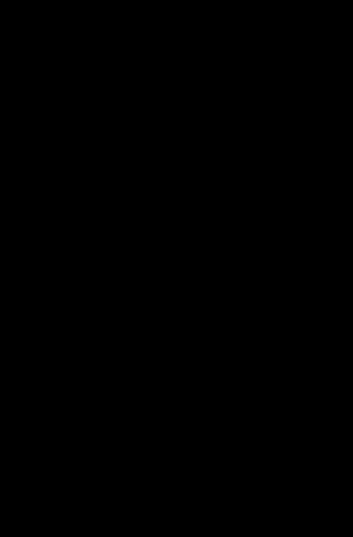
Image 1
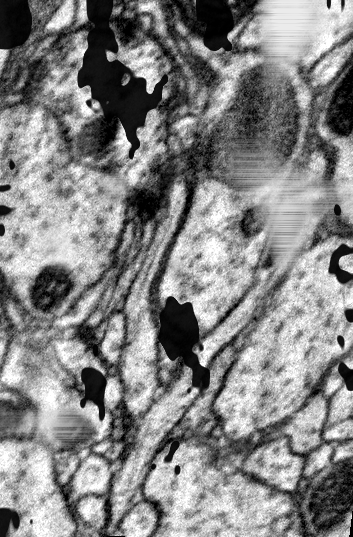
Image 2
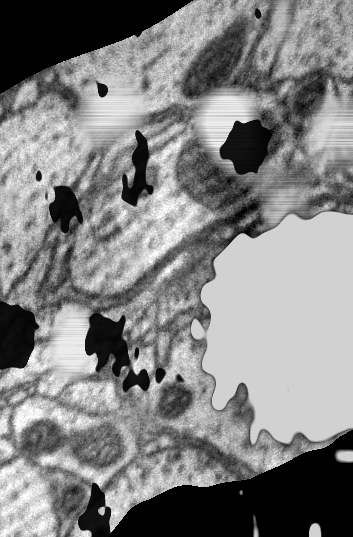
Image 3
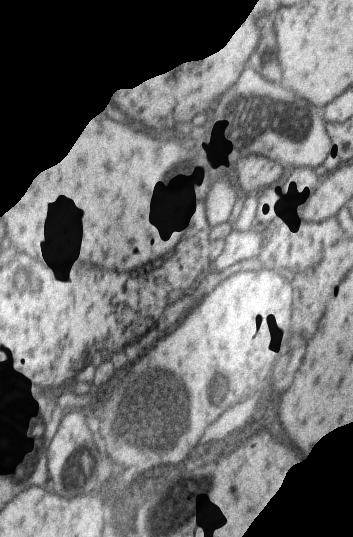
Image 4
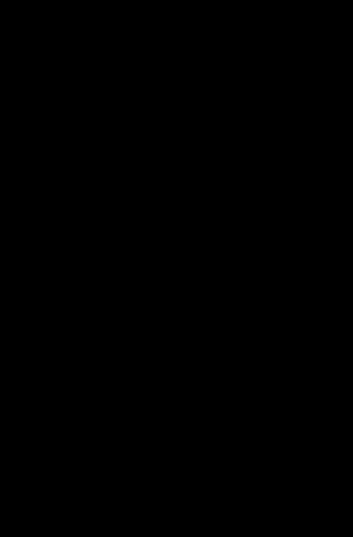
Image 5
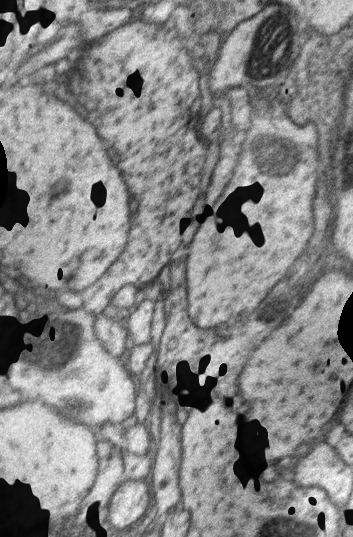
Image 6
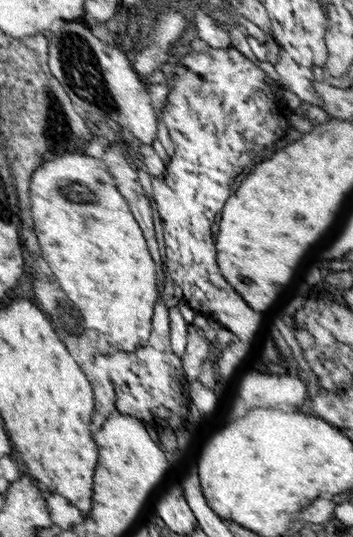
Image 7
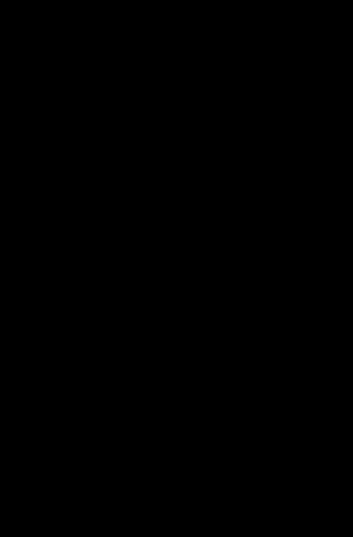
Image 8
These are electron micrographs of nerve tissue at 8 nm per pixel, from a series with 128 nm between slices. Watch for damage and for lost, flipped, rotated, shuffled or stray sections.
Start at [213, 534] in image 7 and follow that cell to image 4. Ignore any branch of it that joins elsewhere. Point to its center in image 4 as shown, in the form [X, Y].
[339, 110]

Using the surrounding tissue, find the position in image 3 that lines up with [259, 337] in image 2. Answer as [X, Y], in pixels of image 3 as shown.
[39, 239]

